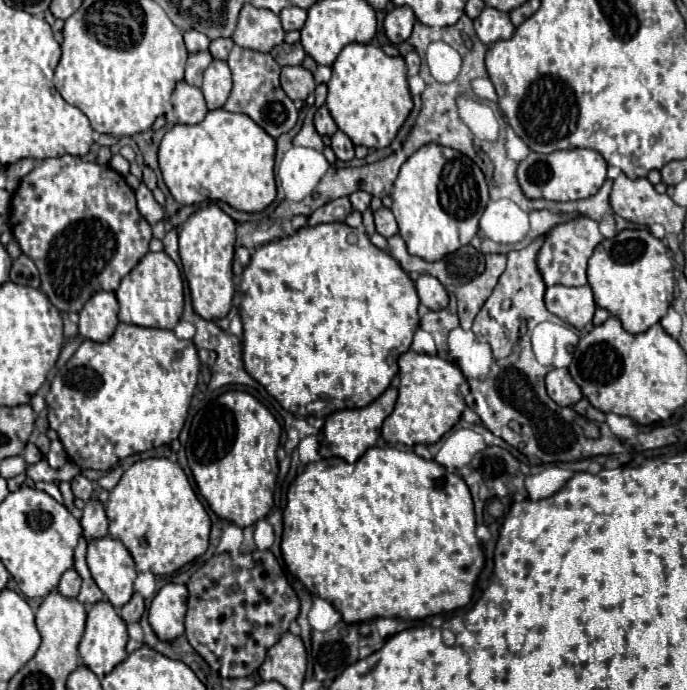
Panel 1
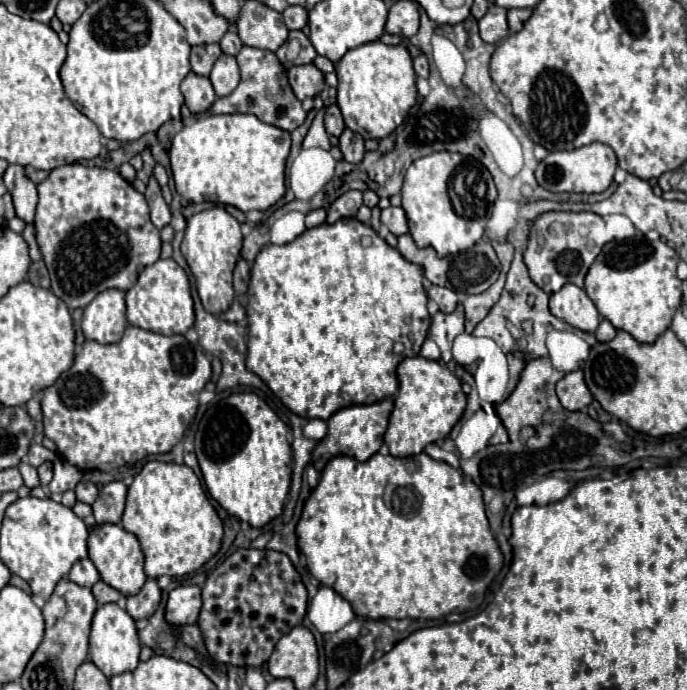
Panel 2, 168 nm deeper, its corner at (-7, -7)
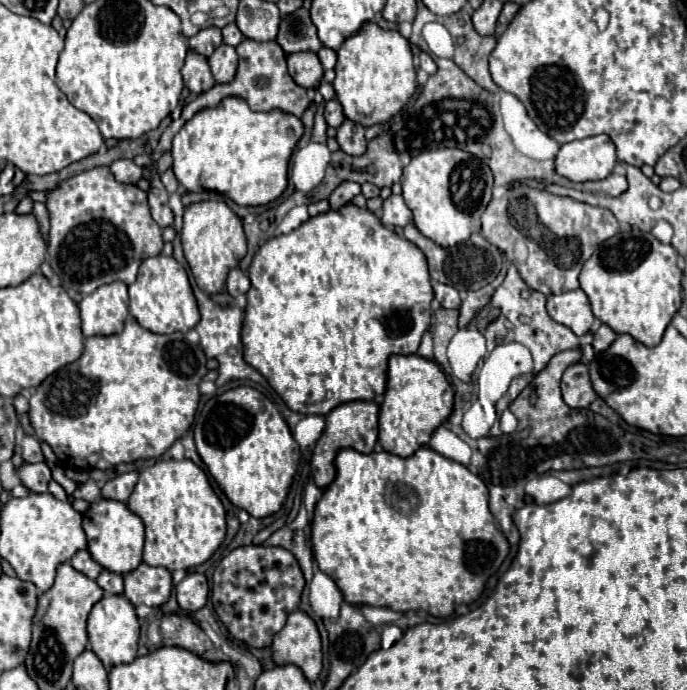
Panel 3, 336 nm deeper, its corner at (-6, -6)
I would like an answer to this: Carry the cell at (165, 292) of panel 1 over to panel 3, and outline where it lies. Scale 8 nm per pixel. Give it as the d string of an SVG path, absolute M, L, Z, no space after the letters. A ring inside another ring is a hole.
M153 256L143 260L137 280L129 286L129 312L147 330L155 334L187 332L199 322L197 302L185 268L171 256Z

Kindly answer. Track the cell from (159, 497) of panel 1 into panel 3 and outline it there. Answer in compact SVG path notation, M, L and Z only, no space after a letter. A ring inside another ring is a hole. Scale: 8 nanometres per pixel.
M157 460L153 466L139 472L139 480L127 506L145 524L145 550L143 562L149 566L163 566L169 572L189 570L213 556L225 538L225 508L219 496L213 492L207 474L191 460Z

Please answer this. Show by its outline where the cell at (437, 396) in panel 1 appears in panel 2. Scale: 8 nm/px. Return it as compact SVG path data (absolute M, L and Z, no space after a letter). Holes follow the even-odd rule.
M420 355L404 359L398 369L398 395L394 397L394 409L390 415L384 443L394 457L410 457L422 453L422 449L434 441L448 437L466 409L466 395L460 387L460 379L448 371L440 361L430 361Z

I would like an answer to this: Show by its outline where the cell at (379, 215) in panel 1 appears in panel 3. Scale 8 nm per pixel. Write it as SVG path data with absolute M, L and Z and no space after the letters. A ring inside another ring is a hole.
M389 196L385 202L383 202L383 214L381 214L381 222L383 226L387 228L393 228L393 226L407 226L413 222L413 216L411 216L411 210L407 208L407 204L403 202L403 196Z

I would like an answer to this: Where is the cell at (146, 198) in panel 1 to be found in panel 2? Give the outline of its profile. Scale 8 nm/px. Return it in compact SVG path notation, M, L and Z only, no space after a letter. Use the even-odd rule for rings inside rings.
M154 175L150 177L150 183L146 185L146 201L148 201L148 205L150 205L150 217L152 217L152 223L158 227L158 229L162 229L164 225L168 225L170 223L170 209L168 209L168 205L166 205L166 201L164 201L164 197L162 197L162 193L160 193L160 185L158 185L158 181L154 179Z

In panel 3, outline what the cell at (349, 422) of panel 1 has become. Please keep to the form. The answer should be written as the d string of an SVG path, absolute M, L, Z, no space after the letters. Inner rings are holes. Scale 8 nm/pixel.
M355 400L355 402L345 402L339 404L331 414L327 414L327 426L323 436L317 440L317 446L311 456L311 470L313 470L313 480L319 488L323 486L323 480L331 480L335 476L335 456L343 448L355 448L357 452L369 454L373 452L377 444L377 420L379 420L379 406L371 400Z

